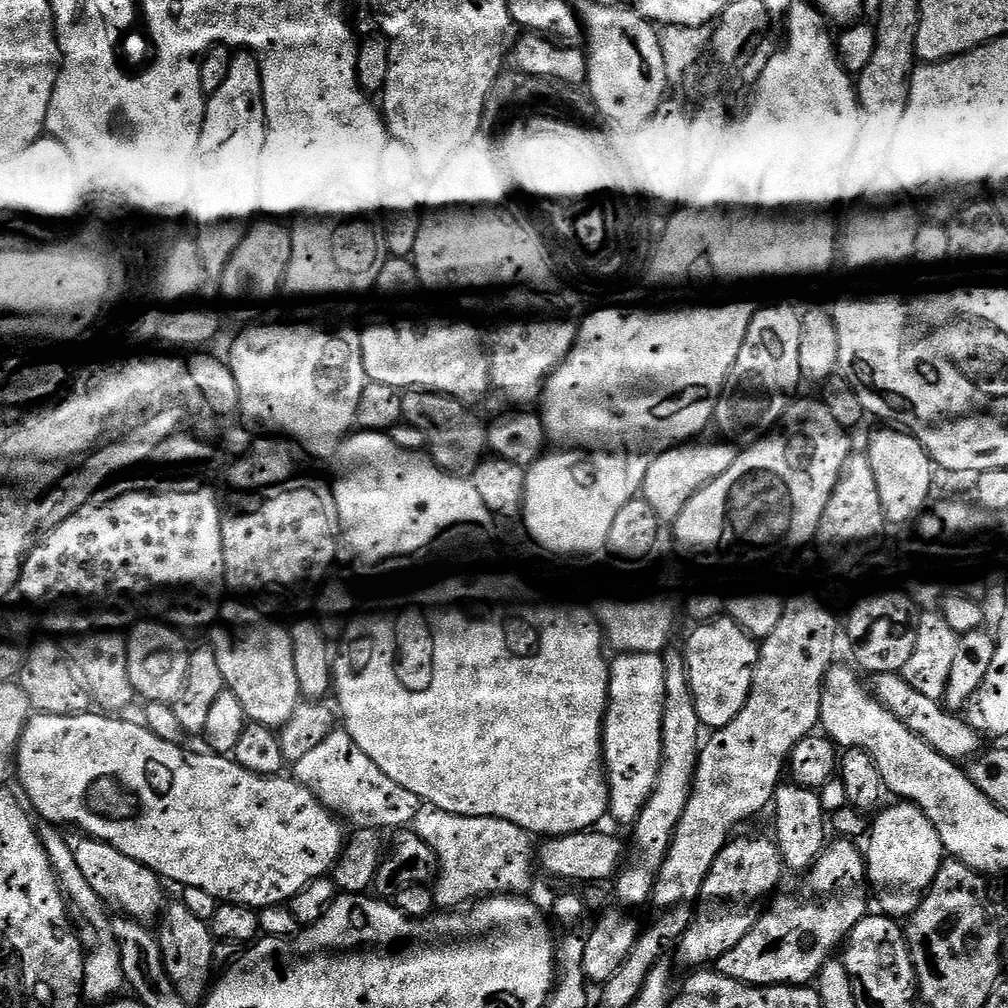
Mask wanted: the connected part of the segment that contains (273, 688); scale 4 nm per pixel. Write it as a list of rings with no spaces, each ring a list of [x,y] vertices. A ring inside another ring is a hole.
[[[240,603],[244,604],[228,604],[225,608],[223,605],[219,609],[216,633],[210,640],[210,647],[216,652],[224,687],[234,694],[234,698],[238,698],[238,702],[242,702],[245,717],[251,723],[281,730],[290,722],[295,708],[302,703],[294,671],[292,633],[287,627],[267,624],[251,603]]]

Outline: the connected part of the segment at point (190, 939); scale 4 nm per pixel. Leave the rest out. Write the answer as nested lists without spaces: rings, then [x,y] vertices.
[[[182,902],[169,903],[165,907],[159,921],[158,939],[160,942],[160,953],[166,966],[166,974],[170,982],[174,982],[174,990],[182,994],[182,998],[189,1006],[196,1006],[203,1001],[210,991],[213,983],[212,959],[216,956],[217,945],[209,921],[202,918],[194,918],[190,910]]]

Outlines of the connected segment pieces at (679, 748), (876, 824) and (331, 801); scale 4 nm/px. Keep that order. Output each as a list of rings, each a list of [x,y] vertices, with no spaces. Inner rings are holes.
[[[668,650],[663,653],[666,670],[666,698],[664,699],[664,718],[662,720],[662,748],[660,774],[656,779],[656,789],[652,797],[644,804],[643,811],[637,818],[636,831],[636,865],[625,867],[614,880],[616,896],[623,907],[628,910],[647,905],[652,899],[652,891],[656,886],[656,876],[668,856],[668,848],[676,833],[686,804],[690,802],[692,783],[696,777],[696,767],[700,761],[702,747],[702,725],[698,718],[698,710],[694,706],[694,698],[688,681],[688,667],[684,661],[683,651]]]
[[[896,802],[893,808],[886,808],[875,817],[876,821],[871,821],[866,837],[867,881],[875,903],[876,900],[880,903],[879,911],[883,915],[907,918],[915,912],[924,893],[931,888],[946,853],[942,838],[938,838],[938,830],[915,804]]]
[[[336,728],[315,750],[294,764],[292,776],[310,790],[325,809],[349,825],[354,824],[358,830],[374,828],[387,832],[392,828],[407,829],[424,805],[416,795],[387,778],[343,728]]]

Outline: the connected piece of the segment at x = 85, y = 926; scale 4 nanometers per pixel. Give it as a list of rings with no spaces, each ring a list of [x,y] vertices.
[[[43,825],[38,832],[43,848],[47,852],[47,858],[52,865],[53,872],[60,883],[60,888],[73,909],[78,910],[80,918],[80,928],[78,924],[78,935],[80,938],[81,947],[84,949],[84,968],[83,968],[83,986],[81,988],[81,997],[88,1005],[98,1006],[106,1000],[115,999],[120,993],[121,988],[125,987],[126,981],[124,979],[124,971],[121,968],[121,956],[119,944],[116,941],[116,936],[113,934],[113,928],[110,916],[107,916],[107,907],[104,902],[98,898],[94,890],[91,890],[90,884],[82,875],[82,870],[75,864],[74,854],[71,853],[67,837],[55,825]]]

